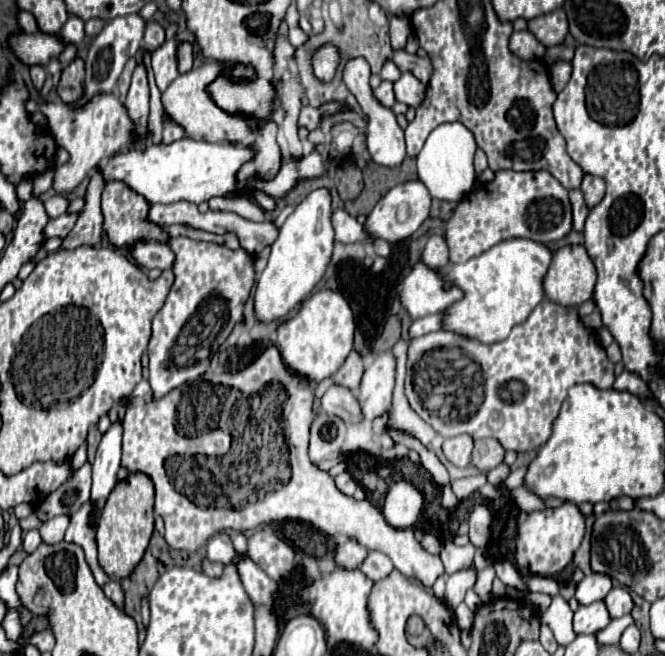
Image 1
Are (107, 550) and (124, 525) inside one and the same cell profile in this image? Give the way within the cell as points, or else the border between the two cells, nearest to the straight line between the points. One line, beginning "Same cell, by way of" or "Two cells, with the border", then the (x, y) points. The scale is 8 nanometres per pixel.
Same cell, by way of (114, 534)

